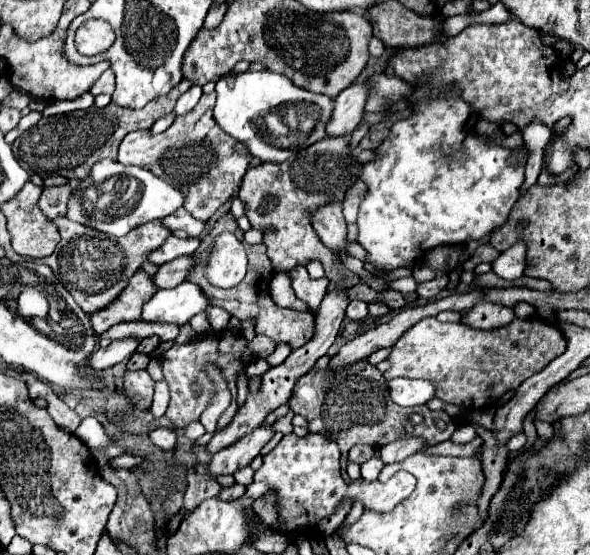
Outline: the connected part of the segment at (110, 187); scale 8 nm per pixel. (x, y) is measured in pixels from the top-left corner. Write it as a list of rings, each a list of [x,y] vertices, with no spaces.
[[[102,159],[94,163],[92,173],[70,197],[68,215],[78,223],[86,223],[88,227],[94,227],[112,237],[124,237],[128,231],[146,221],[164,219],[170,213],[178,211],[180,207],[184,207],[184,201],[186,195],[180,189],[172,187],[154,173],[140,167],[126,167],[112,159]]]

